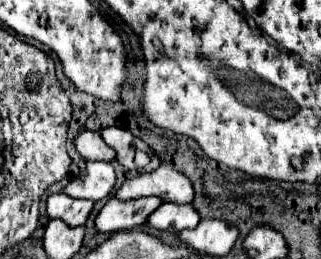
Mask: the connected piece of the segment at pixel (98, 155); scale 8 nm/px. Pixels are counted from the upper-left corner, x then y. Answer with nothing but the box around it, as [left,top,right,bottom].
[74,130,114,162]

